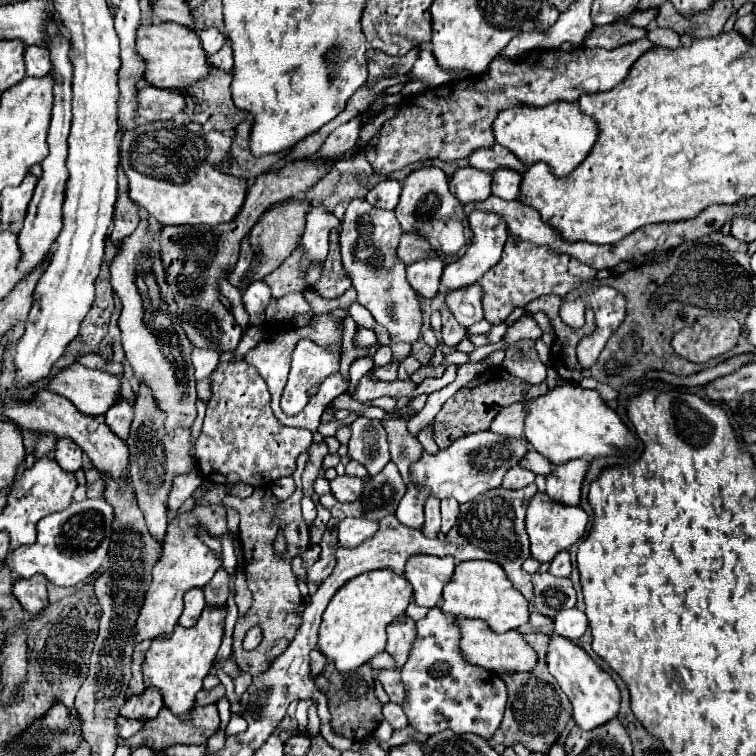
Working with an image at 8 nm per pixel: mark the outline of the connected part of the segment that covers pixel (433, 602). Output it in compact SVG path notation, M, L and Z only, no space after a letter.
M414 555L406 561L404 577L414 587L414 601L422 607L436 607L442 599L442 589L454 573L452 557Z

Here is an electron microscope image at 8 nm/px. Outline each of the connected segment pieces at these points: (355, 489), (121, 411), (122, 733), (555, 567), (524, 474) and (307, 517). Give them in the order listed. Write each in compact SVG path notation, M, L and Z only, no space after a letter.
M342 475L342 477L336 477L336 479L330 481L330 491L332 491L332 495L334 495L340 503L352 503L352 501L356 501L356 497L362 493L364 481L366 481L366 479Z
M120 399L120 405L116 405L114 409L110 409L106 413L106 423L112 429L112 433L116 437L120 437L122 441L128 439L128 431L130 431L130 423L132 423L132 407L128 405L126 399Z
M119 715L117 717L117 732L118 736L123 739L128 739L143 728L141 721L128 720Z
M562 551L554 557L554 561L550 563L550 573L554 577L570 577L572 571L572 563L570 563L570 555L568 551Z
M514 465L506 475L504 475L504 481L502 481L502 487L504 489L520 489L520 487L526 487L534 483L534 473L520 467L520 465Z
M305 497L301 501L301 507L304 521L311 527L317 515L315 504L310 497Z

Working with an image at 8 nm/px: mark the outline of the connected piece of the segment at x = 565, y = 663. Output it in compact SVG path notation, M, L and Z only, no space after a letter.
M552 633L550 643L548 643L546 663L548 663L548 671L554 675L560 689L568 695L568 699L574 707L572 717L580 729L590 731L590 729L596 729L596 727L600 727L606 721L616 717L618 705L620 705L620 691L618 691L614 679L606 671L602 671L586 655L586 651L582 647L578 647L576 643Z

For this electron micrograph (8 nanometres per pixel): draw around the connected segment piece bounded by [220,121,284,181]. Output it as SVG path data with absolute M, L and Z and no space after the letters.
M242 121L236 127L236 135L232 139L230 147L230 167L220 167L222 173L230 173L238 179L256 179L258 175L266 173L270 165L274 165L284 153L280 155L262 155L262 157L252 157L248 137L250 137L250 121Z

